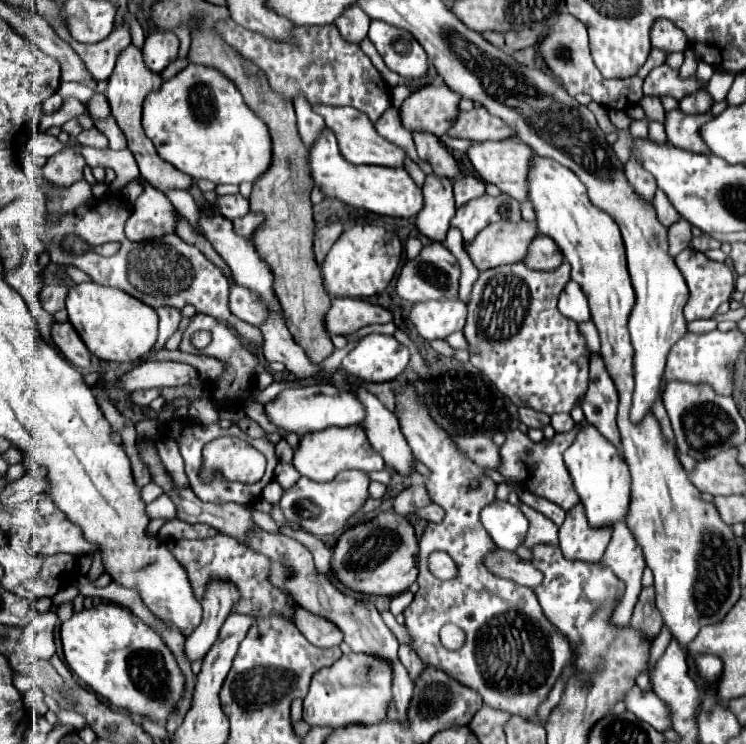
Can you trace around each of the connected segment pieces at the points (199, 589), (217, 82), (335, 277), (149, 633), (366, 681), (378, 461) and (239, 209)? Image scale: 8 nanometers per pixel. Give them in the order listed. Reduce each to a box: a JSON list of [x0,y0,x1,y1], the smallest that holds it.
[[170,535,292,619],[144,63,272,183],[322,223,404,297],[60,603,186,725],[304,653,394,727],[292,425,384,481],[216,193,250,219]]

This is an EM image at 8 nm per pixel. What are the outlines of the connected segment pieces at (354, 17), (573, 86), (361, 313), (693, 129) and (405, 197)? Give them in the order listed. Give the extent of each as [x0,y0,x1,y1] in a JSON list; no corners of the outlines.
[[334,5,370,43],[540,15,666,109],[326,299,392,335],[666,109,714,154],[308,129,424,219]]

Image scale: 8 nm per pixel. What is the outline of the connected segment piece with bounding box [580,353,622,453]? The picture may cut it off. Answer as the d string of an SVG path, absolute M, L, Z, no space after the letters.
M600 353L590 355L590 379L588 379L588 389L584 393L580 407L584 411L586 421L592 423L622 453L618 425L616 425L618 393L606 371L606 365L604 365Z

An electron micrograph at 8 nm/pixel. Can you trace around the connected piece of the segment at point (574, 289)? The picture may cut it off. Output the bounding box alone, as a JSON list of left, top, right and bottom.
[558,281,590,323]

